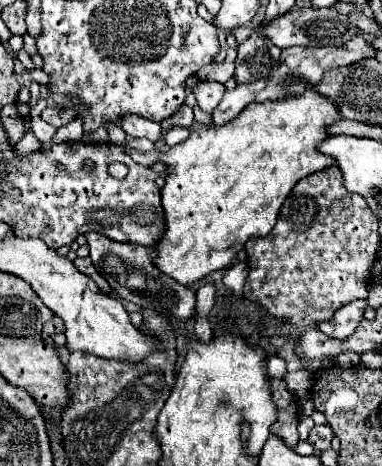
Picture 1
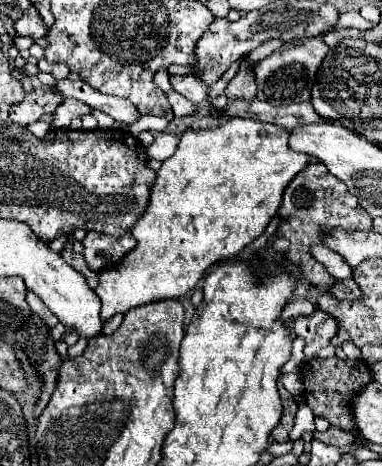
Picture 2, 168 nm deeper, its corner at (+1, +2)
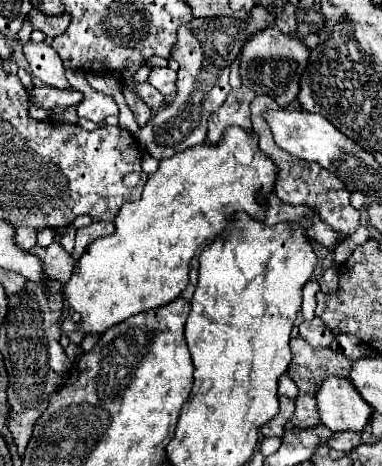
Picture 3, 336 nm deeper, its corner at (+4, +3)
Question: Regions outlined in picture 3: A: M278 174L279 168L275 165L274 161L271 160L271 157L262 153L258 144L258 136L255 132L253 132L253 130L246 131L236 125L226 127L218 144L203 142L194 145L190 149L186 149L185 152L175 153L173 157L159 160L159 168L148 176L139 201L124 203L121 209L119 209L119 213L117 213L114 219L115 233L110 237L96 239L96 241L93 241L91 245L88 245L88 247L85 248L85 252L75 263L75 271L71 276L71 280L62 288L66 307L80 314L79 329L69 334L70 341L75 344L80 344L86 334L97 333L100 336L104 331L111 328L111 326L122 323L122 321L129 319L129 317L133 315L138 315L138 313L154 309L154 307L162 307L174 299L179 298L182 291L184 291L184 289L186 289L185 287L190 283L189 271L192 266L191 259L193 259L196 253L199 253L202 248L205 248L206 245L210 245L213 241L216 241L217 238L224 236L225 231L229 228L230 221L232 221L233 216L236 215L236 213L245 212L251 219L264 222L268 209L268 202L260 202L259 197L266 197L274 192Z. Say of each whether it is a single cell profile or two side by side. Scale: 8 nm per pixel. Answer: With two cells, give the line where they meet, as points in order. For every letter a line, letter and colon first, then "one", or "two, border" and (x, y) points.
A: one

